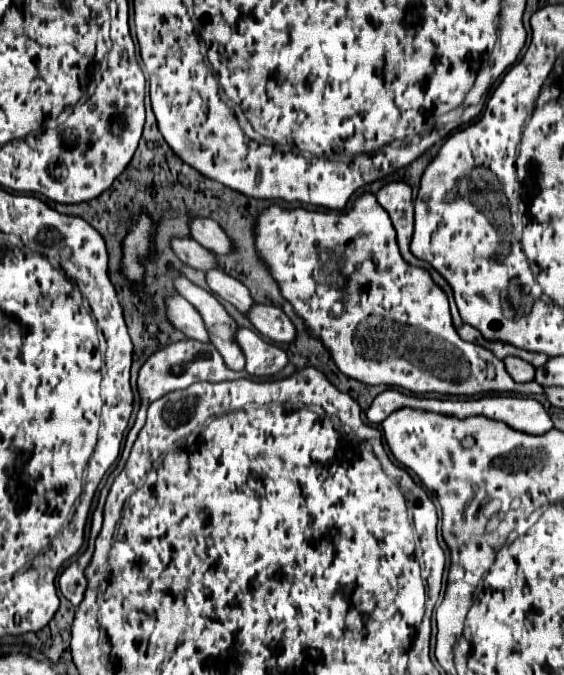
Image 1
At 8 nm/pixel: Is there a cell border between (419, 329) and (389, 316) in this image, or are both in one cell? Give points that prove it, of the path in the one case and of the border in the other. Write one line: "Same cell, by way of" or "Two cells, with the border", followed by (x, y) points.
Same cell, by way of (412, 329)

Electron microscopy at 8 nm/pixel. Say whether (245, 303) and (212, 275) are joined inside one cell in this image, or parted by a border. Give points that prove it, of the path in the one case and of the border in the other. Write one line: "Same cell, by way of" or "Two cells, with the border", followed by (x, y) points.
Same cell, by way of (229, 288)

